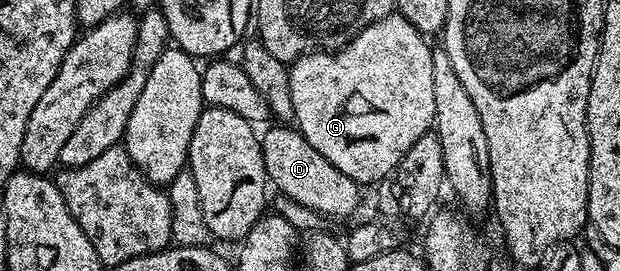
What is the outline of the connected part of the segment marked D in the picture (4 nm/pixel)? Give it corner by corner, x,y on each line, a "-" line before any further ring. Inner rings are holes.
275,125
272,131
262,132
263,160
268,180
280,195
287,195
297,205
313,209
327,216
328,220
343,219
359,207
360,184
355,183
341,169
329,165
298,129
291,125
-
276,187
276,188
275,188

